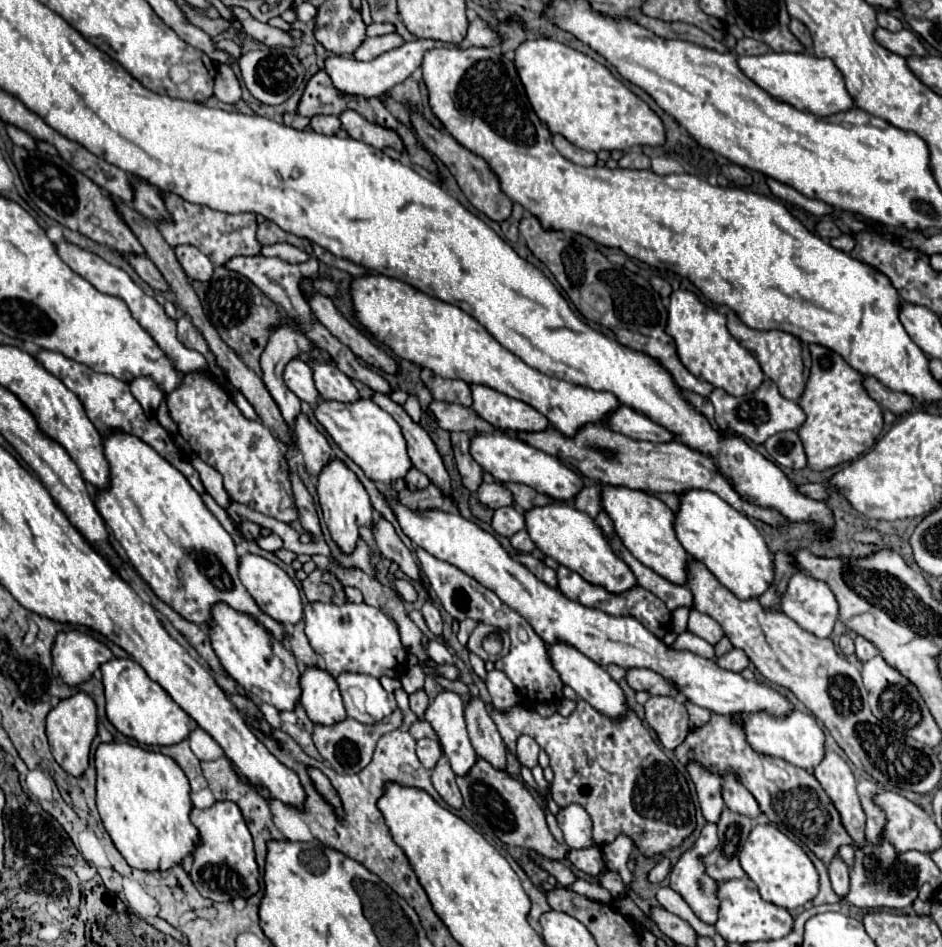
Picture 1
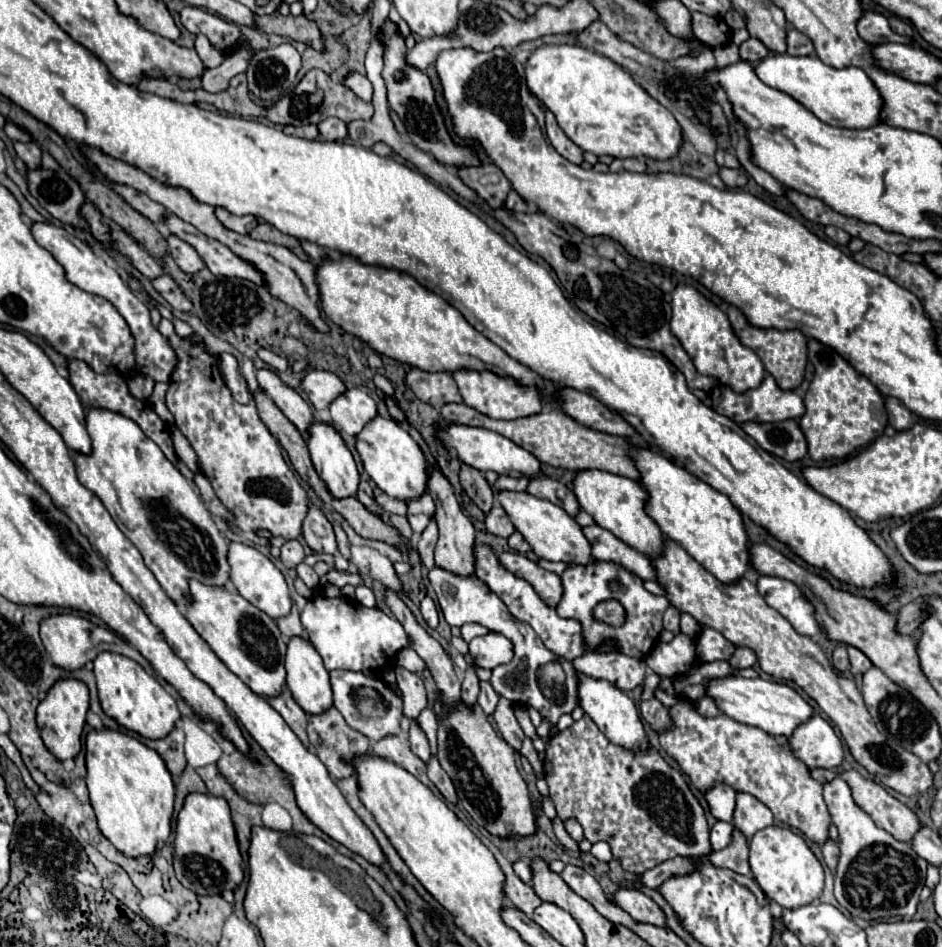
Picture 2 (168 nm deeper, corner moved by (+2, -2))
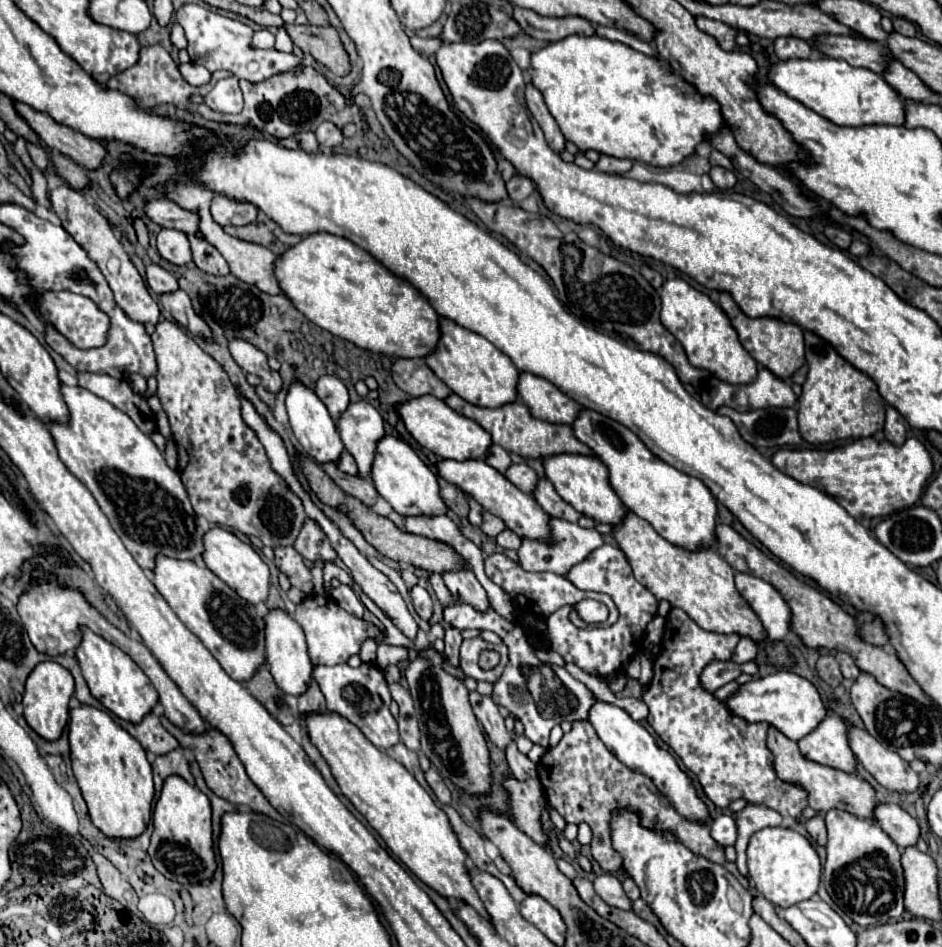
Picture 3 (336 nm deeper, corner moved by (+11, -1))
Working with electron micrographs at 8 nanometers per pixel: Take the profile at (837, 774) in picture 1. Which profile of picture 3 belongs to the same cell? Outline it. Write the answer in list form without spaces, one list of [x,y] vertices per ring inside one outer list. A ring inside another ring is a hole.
[[[830,809],[824,813],[824,819],[828,827],[824,887],[832,901],[862,927],[884,925],[900,919],[904,913],[904,871],[900,863],[900,847],[878,825],[858,819],[848,811]]]

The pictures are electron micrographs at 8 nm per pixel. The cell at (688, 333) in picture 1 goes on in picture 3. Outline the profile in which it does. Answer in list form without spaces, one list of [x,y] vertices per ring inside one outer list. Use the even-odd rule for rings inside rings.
[[[668,279],[662,287],[662,325],[682,343],[688,361],[706,369],[726,383],[752,383],[758,373],[756,361],[740,345],[736,331],[732,329],[724,311],[710,301],[708,295],[690,287],[684,279]]]

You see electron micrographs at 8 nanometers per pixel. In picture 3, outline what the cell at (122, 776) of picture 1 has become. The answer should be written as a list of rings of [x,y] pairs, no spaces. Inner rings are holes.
[[[82,705],[70,711],[70,757],[72,771],[88,805],[92,823],[110,839],[136,839],[146,831],[152,817],[154,781],[152,767],[142,745],[100,709]]]

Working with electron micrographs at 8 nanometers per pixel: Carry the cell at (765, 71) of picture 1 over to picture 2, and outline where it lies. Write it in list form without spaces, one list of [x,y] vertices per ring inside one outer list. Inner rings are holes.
[[[775,54],[761,60],[755,72],[767,86],[793,96],[825,124],[863,130],[881,122],[883,98],[863,68],[847,66],[837,70],[833,66],[823,64],[817,56]]]

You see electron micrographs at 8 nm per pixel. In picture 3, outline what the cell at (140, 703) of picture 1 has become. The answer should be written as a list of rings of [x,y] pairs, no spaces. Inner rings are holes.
[[[82,627],[82,645],[76,649],[76,657],[82,669],[82,675],[92,689],[92,697],[96,697],[110,713],[128,721],[140,723],[148,713],[152,713],[154,705],[158,703],[158,693],[152,687],[150,679],[142,673],[142,669],[116,645],[108,643],[100,635],[92,633],[90,629]]]

